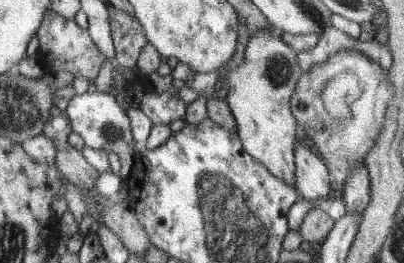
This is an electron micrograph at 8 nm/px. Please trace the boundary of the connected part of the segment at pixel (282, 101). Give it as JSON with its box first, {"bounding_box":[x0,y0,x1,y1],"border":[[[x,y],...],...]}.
{"bounding_box":[226,29,303,189],"border":[[[273,29],[260,30],[247,43],[245,59],[231,71],[226,71],[229,86],[226,100],[236,120],[235,131],[243,149],[277,178],[296,189],[295,139],[299,126],[291,110],[291,96],[303,74],[296,51],[280,39]]]}

